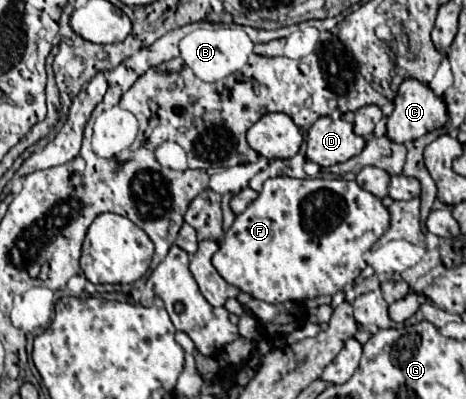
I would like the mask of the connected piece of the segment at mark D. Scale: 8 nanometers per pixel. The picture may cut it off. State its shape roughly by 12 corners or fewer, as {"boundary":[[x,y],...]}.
{"boundary":[[320,117],[308,159],[330,167],[358,155],[364,137],[344,119]]}

